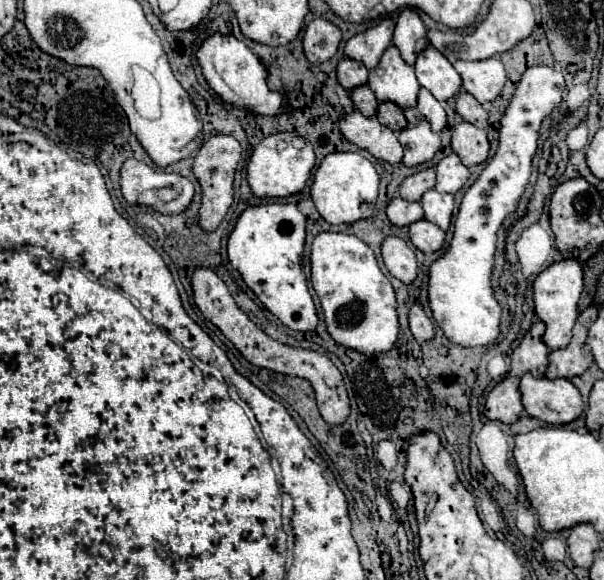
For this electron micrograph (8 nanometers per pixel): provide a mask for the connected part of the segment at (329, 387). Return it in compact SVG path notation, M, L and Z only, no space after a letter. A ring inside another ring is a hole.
M199 268L193 274L193 294L195 294L195 304L197 308L203 312L205 318L209 318L233 344L235 348L255 366L273 370L273 372L281 372L281 374L289 374L289 376L299 376L311 382L315 394L317 394L317 406L321 410L321 416L325 418L325 422L329 424L343 424L345 418L349 416L349 398L347 398L347 390L343 384L343 376L337 370L337 366L325 358L319 352L313 350L301 350L301 348L291 348L285 344L279 344L277 340L269 338L261 328L257 328L235 304L233 296L229 294L225 282L211 270L207 268Z

